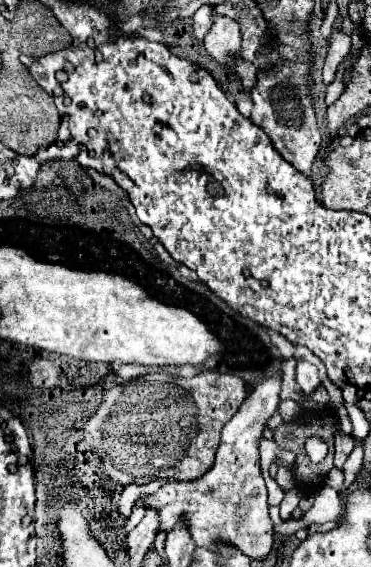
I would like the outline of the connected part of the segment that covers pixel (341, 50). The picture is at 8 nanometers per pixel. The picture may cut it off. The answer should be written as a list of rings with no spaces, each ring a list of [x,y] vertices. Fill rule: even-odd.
[[[332,28],[332,36],[328,40],[328,56],[326,56],[326,64],[324,64],[324,84],[330,84],[334,80],[336,68],[342,62],[342,58],[352,50],[350,44],[350,36],[340,32],[338,28]]]

